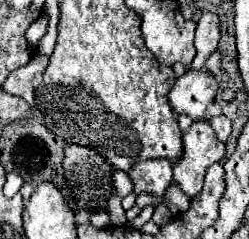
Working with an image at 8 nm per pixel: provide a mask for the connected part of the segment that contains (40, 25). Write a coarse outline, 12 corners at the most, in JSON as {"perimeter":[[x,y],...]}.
{"perimeter":[[49,18],[33,22],[25,32],[33,46],[45,36]]}

